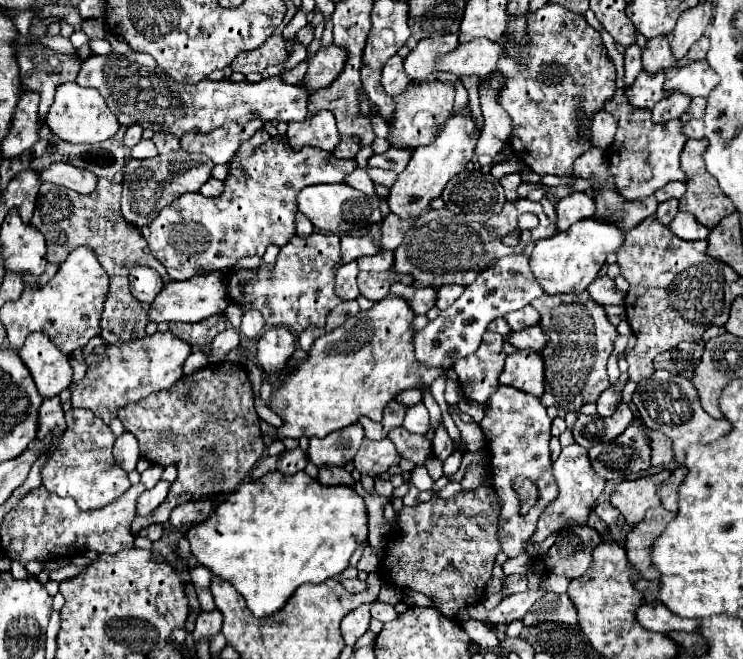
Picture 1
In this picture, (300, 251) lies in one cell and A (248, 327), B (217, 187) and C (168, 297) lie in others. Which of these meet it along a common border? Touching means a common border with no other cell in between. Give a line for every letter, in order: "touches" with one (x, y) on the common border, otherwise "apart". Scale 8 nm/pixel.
A: touches (259, 312)
B: apart
C: touches (226, 286)

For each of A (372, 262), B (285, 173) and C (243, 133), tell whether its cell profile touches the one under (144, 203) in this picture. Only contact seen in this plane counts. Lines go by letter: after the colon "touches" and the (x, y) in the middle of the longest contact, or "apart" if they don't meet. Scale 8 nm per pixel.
A: apart
B: touches (172, 202)
C: touches (199, 153)

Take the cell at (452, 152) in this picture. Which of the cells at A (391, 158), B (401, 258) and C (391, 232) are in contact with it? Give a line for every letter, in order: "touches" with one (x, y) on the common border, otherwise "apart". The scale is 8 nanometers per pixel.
A: touches (407, 163)
B: touches (420, 214)
C: touches (400, 217)

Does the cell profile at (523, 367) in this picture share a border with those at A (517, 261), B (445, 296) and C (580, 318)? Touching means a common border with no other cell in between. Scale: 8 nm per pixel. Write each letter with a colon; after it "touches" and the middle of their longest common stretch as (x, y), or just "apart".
A: apart
B: apart
C: touches (544, 374)

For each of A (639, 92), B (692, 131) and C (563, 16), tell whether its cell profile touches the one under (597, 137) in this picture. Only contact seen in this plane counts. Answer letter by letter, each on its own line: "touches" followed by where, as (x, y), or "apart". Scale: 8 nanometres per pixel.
A: apart
B: apart
C: touches (588, 125)

